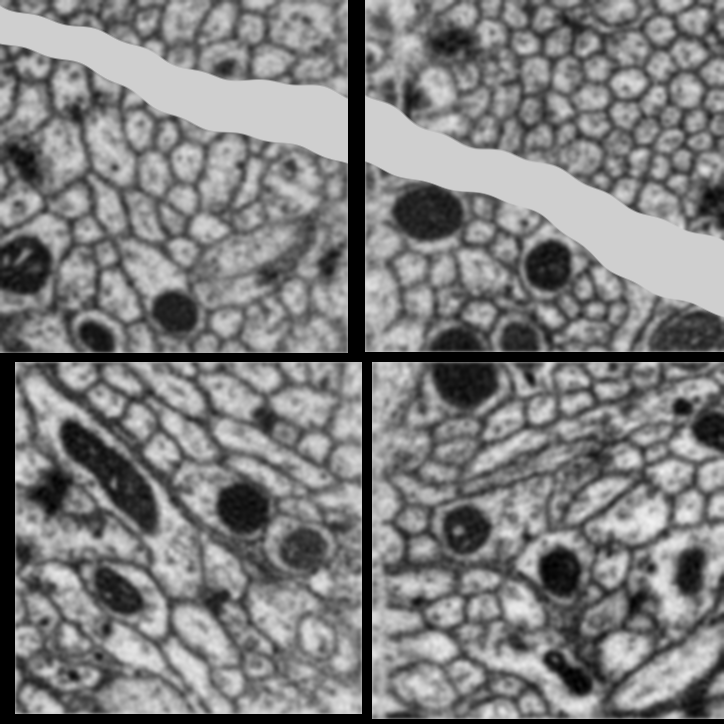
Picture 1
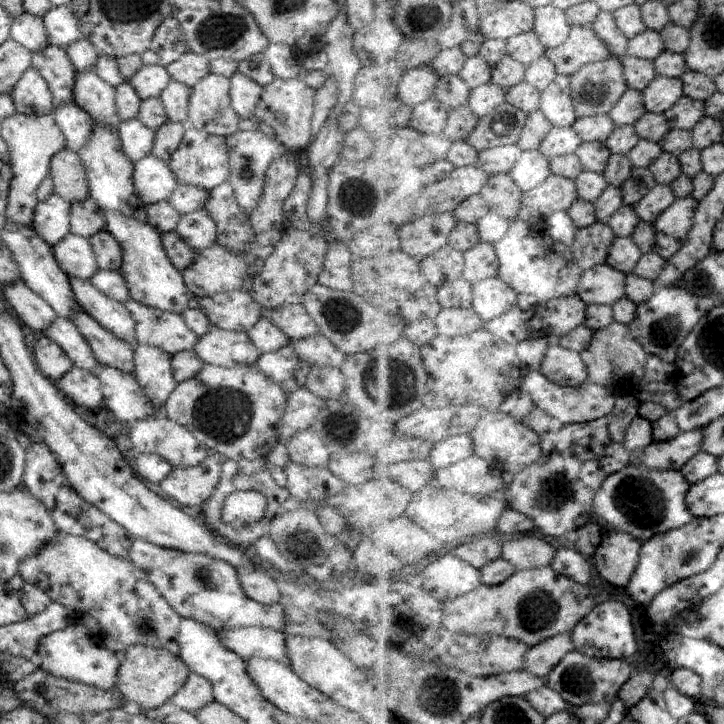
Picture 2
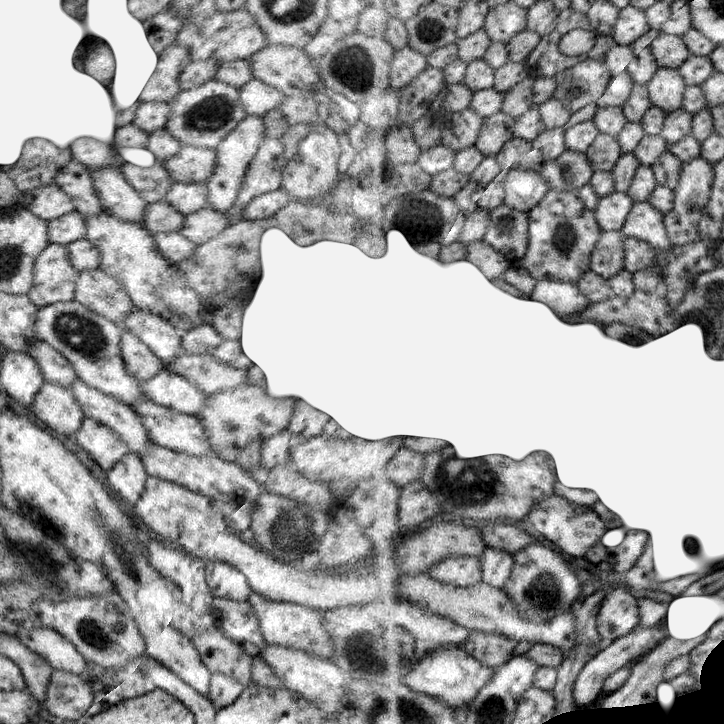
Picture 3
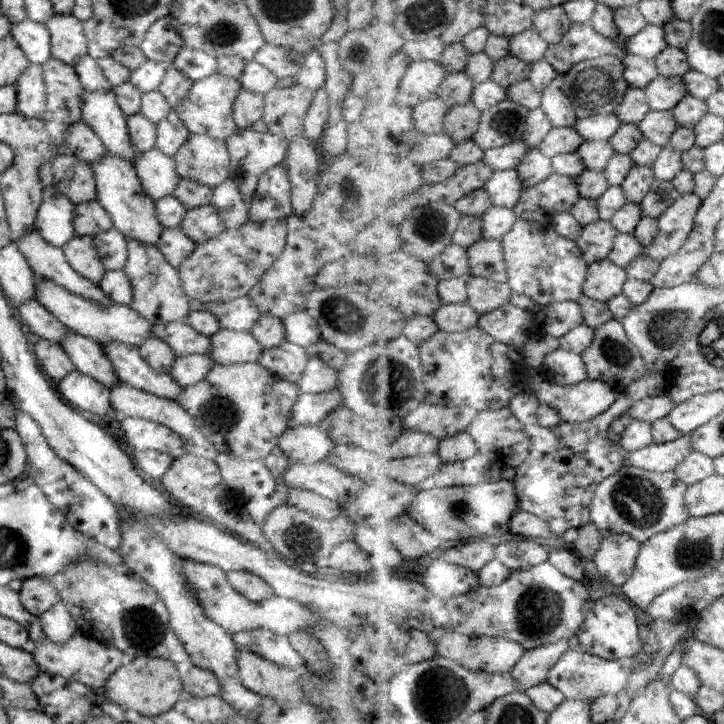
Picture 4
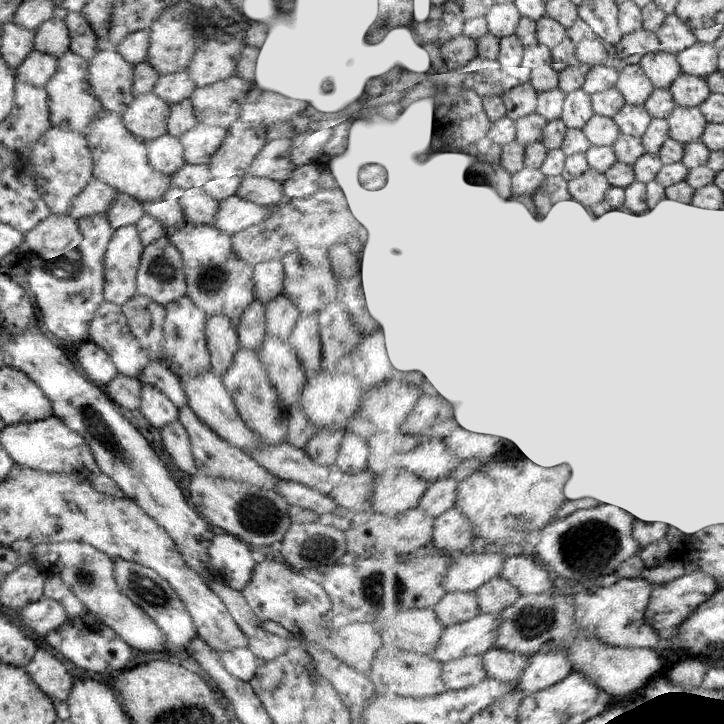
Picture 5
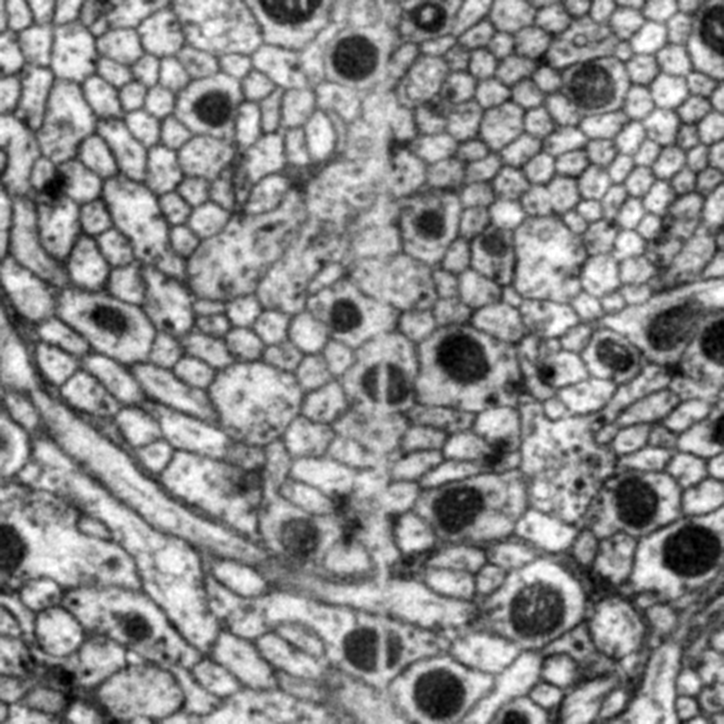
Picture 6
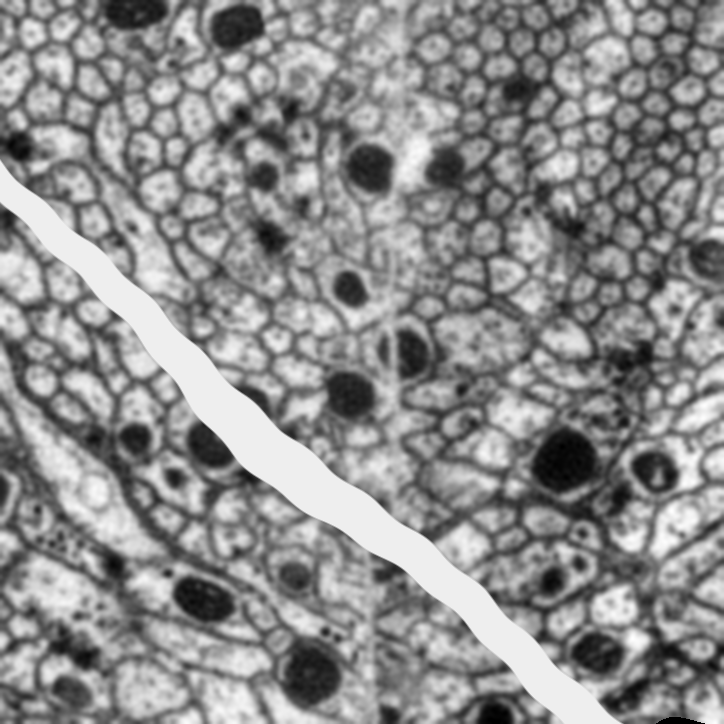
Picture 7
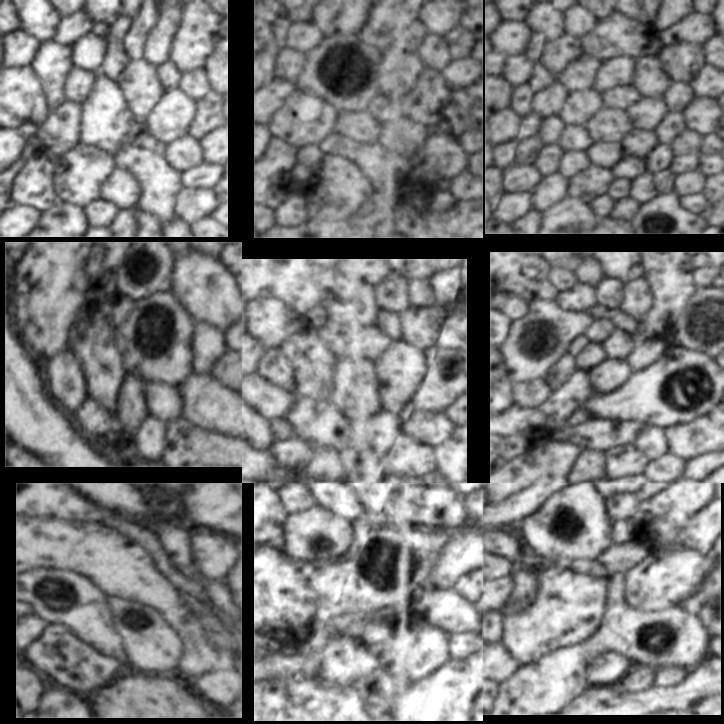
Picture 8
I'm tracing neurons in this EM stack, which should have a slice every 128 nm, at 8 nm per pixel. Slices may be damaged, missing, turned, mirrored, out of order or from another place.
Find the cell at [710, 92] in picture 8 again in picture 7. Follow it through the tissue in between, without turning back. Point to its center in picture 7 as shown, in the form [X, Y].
[663, 75]

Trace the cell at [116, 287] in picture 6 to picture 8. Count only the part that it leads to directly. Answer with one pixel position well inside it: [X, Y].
[147, 266]

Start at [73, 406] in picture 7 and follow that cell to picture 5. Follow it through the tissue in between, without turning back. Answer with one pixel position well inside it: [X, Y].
[125, 391]

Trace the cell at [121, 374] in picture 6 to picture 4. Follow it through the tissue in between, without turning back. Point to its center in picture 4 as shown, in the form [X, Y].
[86, 355]

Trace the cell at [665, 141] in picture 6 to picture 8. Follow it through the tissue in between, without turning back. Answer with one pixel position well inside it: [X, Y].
[704, 113]

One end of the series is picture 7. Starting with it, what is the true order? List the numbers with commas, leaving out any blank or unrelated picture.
7, 2, 4, 6, 3, 1, 5, 8

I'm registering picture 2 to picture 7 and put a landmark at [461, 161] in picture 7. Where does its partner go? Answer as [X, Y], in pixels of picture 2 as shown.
[447, 194]

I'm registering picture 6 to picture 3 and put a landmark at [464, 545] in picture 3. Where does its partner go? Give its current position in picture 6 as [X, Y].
[457, 565]

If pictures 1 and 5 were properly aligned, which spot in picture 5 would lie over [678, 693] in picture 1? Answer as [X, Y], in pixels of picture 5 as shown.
[710, 643]

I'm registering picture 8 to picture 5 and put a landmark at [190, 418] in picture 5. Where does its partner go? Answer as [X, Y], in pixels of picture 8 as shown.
[162, 417]

